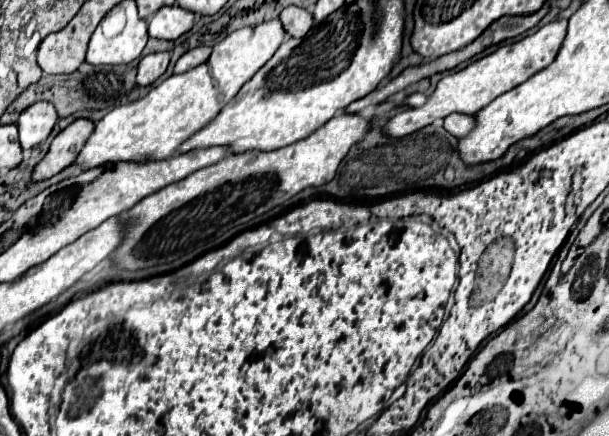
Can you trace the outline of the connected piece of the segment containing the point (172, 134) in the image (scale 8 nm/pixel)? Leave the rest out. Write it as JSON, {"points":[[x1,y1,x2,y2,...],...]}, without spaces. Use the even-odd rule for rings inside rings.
{"points":[[278,18,262,22,256,28,248,26,228,34,214,46,210,60,202,66,184,74,174,74,160,86,152,88,142,100,116,106,112,112,108,112,94,126,86,146,80,150,72,164,84,172,118,162,148,162,174,156,174,150,186,138,190,138,194,130,206,126,206,122,210,122,210,118,214,118,214,114,218,114,218,110,222,110,222,106,234,98,240,86,248,82,274,56,284,38,286,32,282,30]]}

